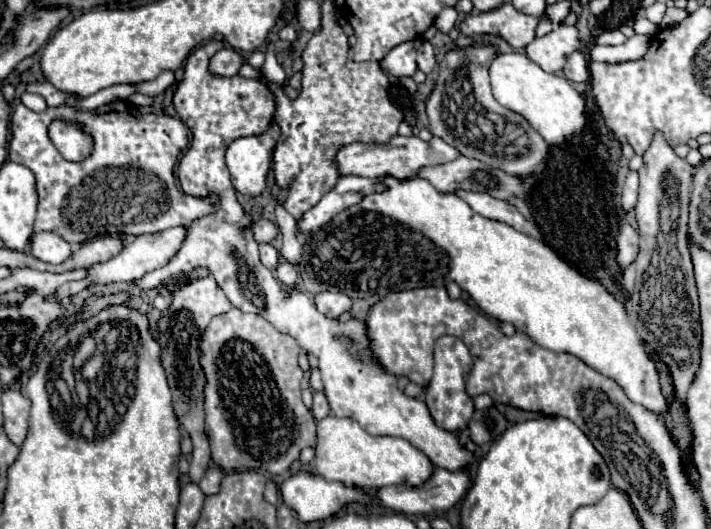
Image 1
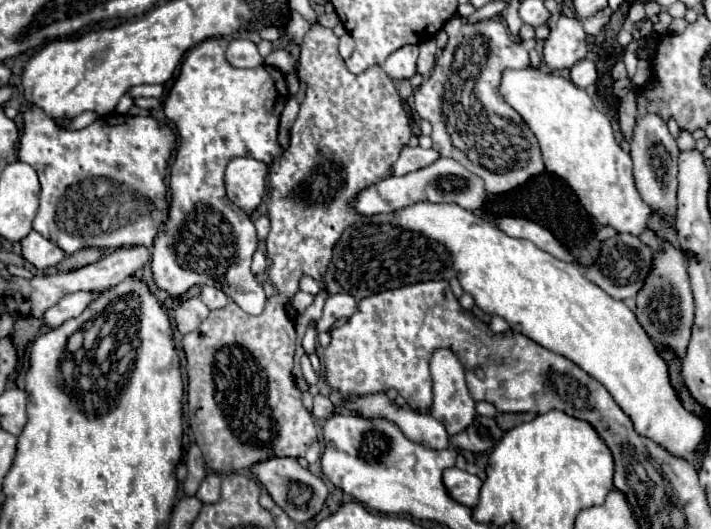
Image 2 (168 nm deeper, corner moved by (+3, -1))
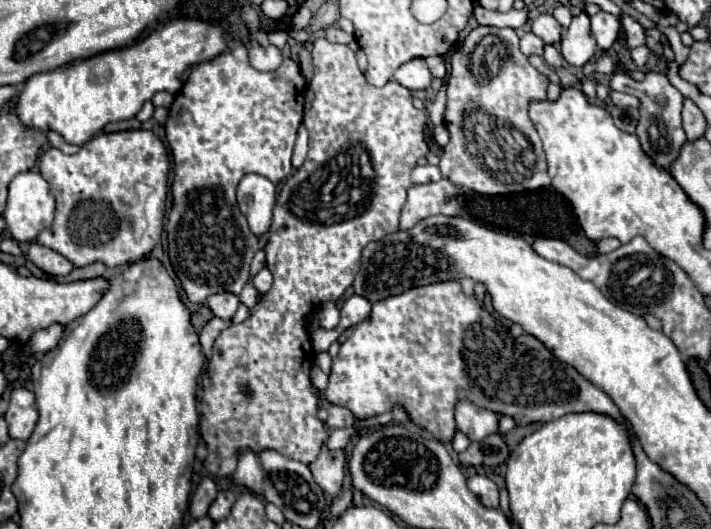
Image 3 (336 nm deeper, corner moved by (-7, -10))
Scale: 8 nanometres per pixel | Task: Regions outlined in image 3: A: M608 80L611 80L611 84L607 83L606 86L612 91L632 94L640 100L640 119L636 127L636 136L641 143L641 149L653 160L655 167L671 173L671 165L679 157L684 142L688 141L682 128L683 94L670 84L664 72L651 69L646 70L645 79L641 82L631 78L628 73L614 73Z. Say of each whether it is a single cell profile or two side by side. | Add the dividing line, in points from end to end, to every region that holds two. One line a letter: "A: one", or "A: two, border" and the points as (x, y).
A: one

